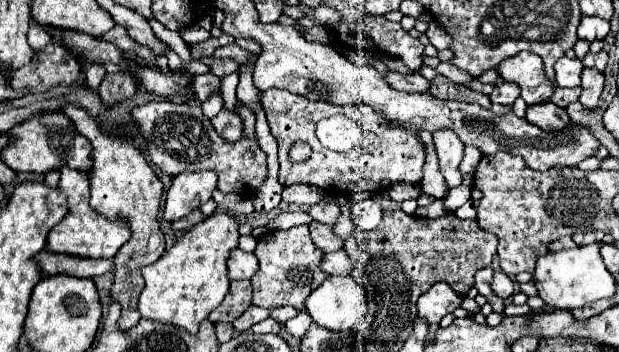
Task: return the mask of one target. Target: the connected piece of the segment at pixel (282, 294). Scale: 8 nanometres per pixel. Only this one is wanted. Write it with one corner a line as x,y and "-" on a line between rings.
296,226
290,230
272,230
264,234
258,240
258,246
254,250
260,268
250,278
254,288
254,304
262,308
274,308
290,304
298,310
306,308
306,298
328,278
328,274
322,272
320,260
324,252
320,252
314,242
310,240
308,226

